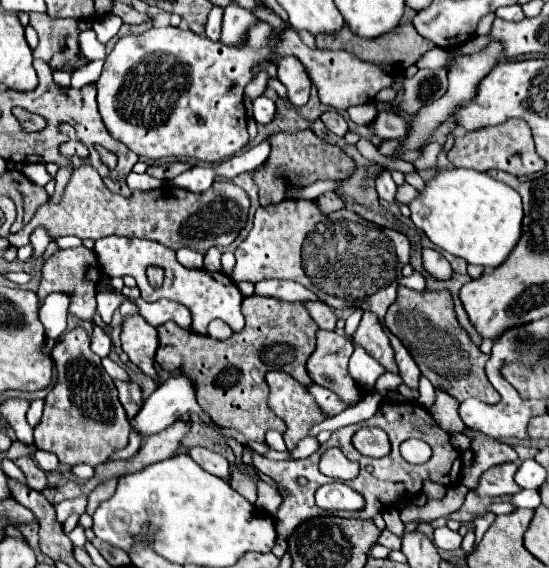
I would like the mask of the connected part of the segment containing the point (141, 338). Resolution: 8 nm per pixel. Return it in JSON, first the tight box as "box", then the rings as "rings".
{"box":[121,314,159,378],"rings":[[[141,314],[123,316],[121,342],[123,342],[123,352],[129,356],[129,360],[137,364],[147,376],[157,378],[157,372],[153,368],[155,362],[153,356],[159,338],[157,338],[157,330]]]}

